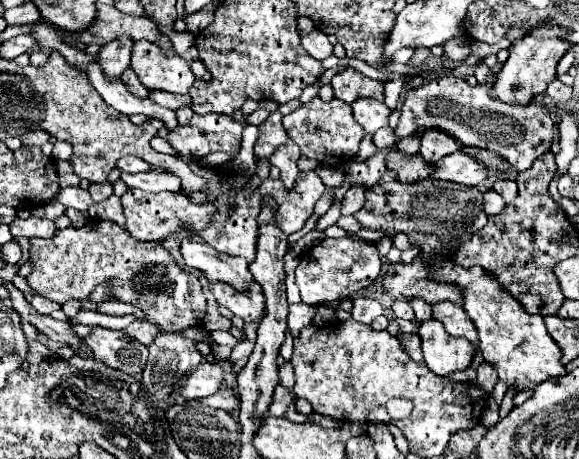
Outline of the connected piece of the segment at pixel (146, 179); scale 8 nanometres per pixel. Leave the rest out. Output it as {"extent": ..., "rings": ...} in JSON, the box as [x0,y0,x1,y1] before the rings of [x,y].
{"extent":[120,173,180,191],"rings":[[[120,173],[120,179],[128,187],[136,187],[142,191],[176,191],[180,187],[180,179],[170,173]]]}

